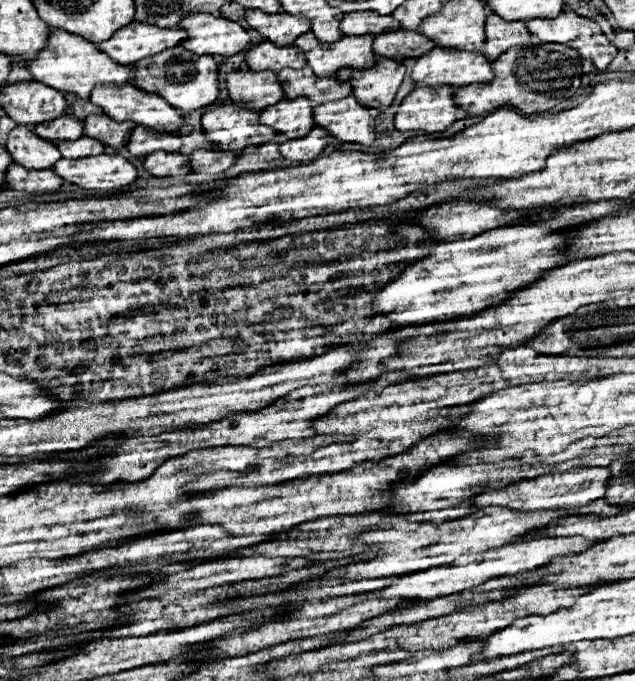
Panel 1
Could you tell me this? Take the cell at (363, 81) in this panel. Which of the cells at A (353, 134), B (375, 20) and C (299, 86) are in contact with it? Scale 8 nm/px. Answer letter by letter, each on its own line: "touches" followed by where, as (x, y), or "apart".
A: touches (359, 102)
B: apart
C: touches (345, 81)

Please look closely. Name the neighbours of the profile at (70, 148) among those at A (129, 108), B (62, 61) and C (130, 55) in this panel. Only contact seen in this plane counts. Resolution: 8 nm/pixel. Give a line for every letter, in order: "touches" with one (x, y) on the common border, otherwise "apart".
A: apart
B: apart
C: apart

